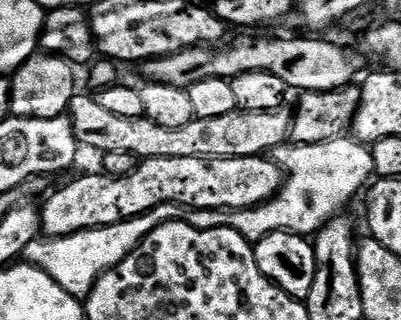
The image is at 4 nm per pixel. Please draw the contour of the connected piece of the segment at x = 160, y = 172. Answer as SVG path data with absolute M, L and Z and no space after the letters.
M270 157L257 158L182 158L181 160L161 160L145 158L133 172L114 178L102 172L83 174L60 190L52 189L46 195L47 203L41 206L41 230L48 238L60 238L76 234L82 230L92 230L102 226L112 226L149 212L158 206L173 205L192 210L248 210L268 202L283 186L283 170Z

